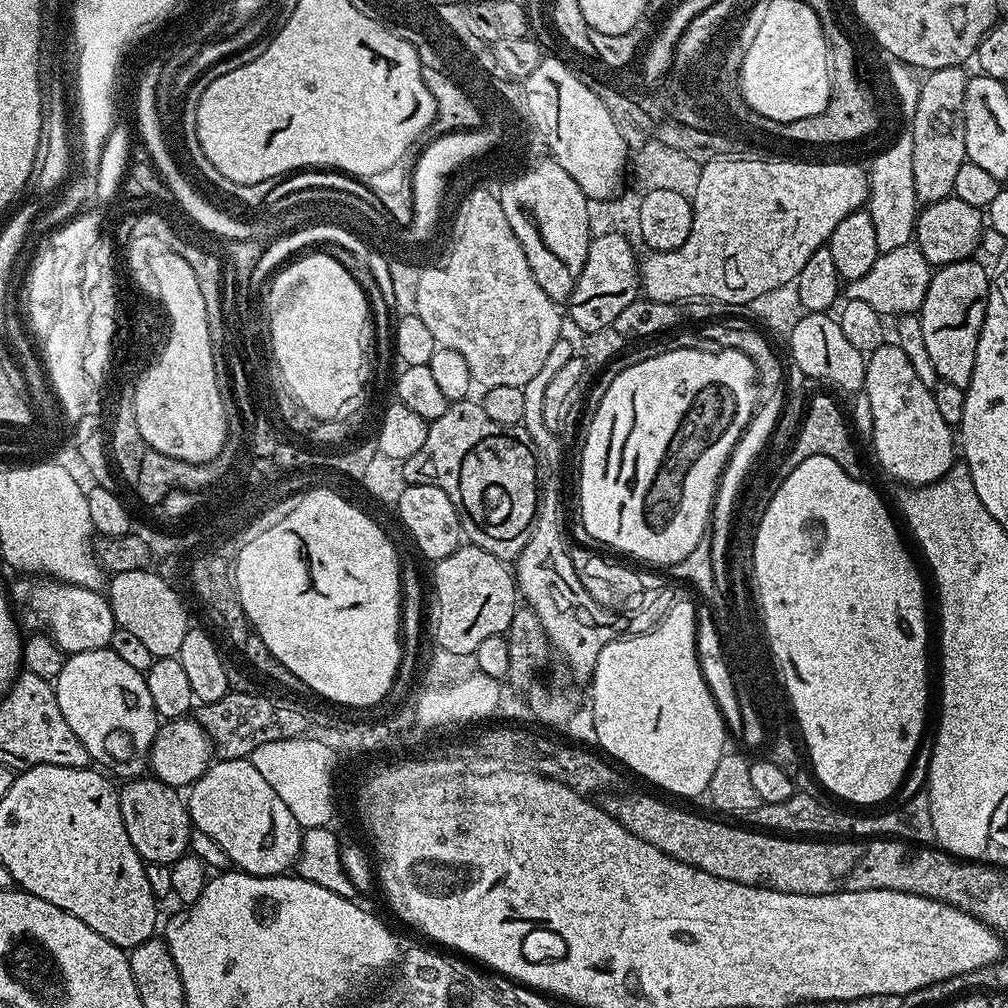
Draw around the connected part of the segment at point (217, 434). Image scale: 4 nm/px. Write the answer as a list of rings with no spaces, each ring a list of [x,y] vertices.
[[[160,256],[155,260],[154,267],[157,279],[160,280],[161,292],[164,293],[168,304],[164,314],[170,315],[173,319],[172,341],[160,364],[145,377],[138,397],[132,400],[132,407],[137,416],[138,429],[149,449],[160,451],[164,455],[169,455],[170,458],[191,466],[202,466],[207,459],[214,456],[213,452],[220,448],[220,441],[224,437],[224,418],[220,409],[220,399],[216,395],[208,349],[210,330],[207,326],[207,314],[201,303],[198,278],[192,268],[191,259]]]

